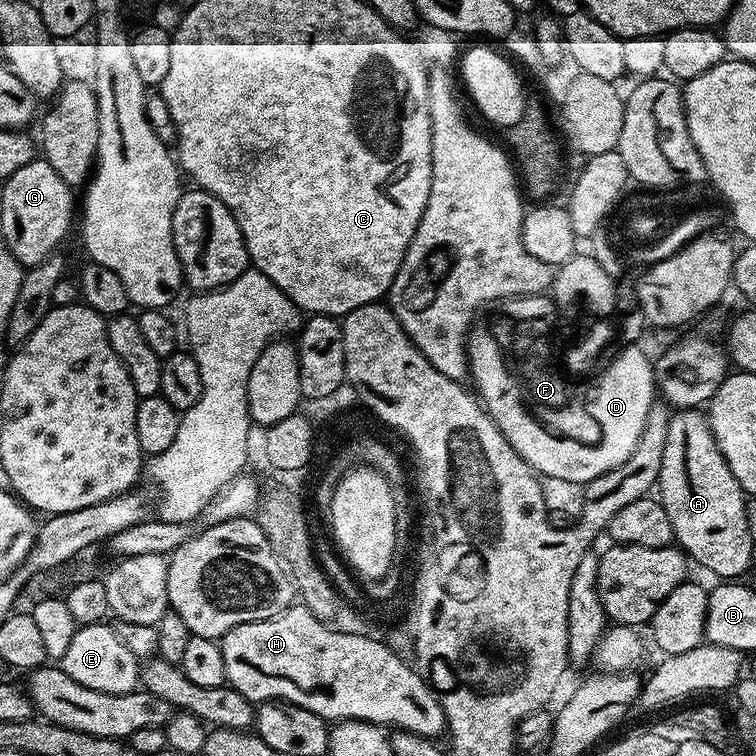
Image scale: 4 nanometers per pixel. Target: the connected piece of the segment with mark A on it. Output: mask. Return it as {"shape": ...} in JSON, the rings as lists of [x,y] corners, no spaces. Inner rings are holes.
{"shape":[[[682,408],[672,413],[670,431],[666,433],[666,451],[662,453],[658,499],[663,504],[666,514],[670,514],[675,543],[695,563],[697,560],[706,571],[720,576],[716,578],[743,577],[740,575],[747,570],[754,548],[754,542],[750,538],[750,526],[746,526],[746,493],[738,478],[734,478],[714,438],[707,415],[700,408]]]}

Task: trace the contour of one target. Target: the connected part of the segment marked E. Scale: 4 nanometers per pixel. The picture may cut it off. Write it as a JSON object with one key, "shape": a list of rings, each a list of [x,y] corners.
{"shape":[[[108,622],[77,627],[70,647],[66,649],[66,654],[62,654],[58,666],[66,674],[70,674],[74,682],[82,682],[82,686],[90,686],[90,690],[102,690],[106,694],[137,691],[141,670],[136,656],[126,650],[115,627]]]}

